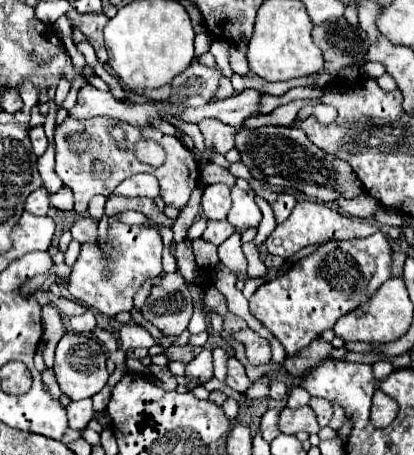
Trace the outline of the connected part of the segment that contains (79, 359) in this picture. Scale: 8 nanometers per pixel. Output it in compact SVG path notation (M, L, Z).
M65 334L55 350L55 376L57 382L71 400L81 400L81 398L91 398L95 396L107 382L107 368L105 368L105 352L103 346L89 334Z

